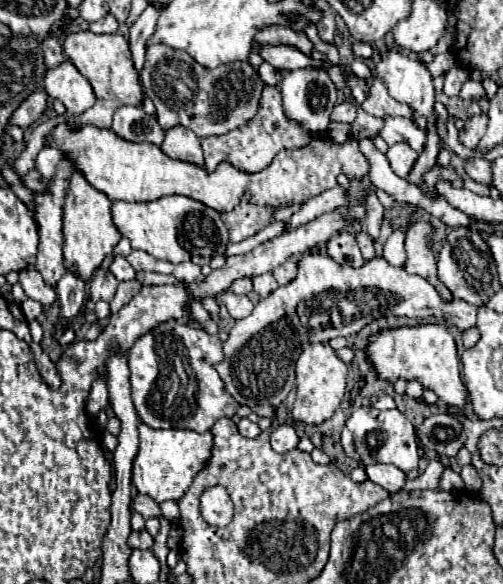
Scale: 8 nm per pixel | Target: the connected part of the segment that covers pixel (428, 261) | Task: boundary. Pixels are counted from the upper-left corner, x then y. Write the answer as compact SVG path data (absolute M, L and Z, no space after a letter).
M416 223L408 235L406 235L406 265L404 269L408 273L416 273L430 281L444 299L452 299L452 293L438 281L436 277L436 259L430 249L430 235L432 235L432 225L430 223Z

